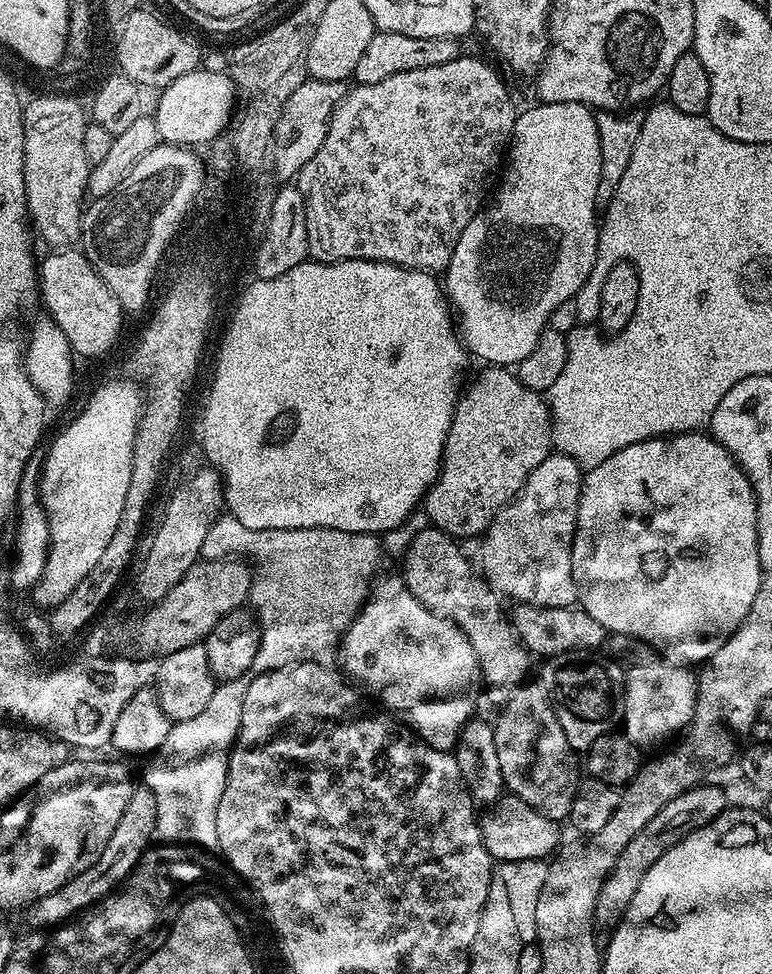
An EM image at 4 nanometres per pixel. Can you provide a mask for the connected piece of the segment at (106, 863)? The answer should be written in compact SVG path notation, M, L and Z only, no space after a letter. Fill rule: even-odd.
M136 786L130 795L130 802L114 830L113 837L106 843L105 849L93 865L82 870L76 877L70 878L58 890L40 900L34 901L27 909L28 920L36 928L59 926L73 918L79 917L85 910L100 903L104 897L115 892L124 879L136 868L144 853L148 851L156 836L156 803L149 788Z

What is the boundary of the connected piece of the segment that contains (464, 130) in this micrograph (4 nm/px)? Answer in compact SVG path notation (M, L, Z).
M461 54L454 62L442 62L442 66L406 70L402 74L392 75L391 78L382 78L382 82L349 87L344 99L336 105L328 120L328 129L318 154L314 154L314 158L310 158L306 166L302 166L298 177L298 187L302 190L302 198L308 211L306 234L309 257L321 264L333 264L339 260L377 260L433 274L447 269L454 254L454 246L458 246L458 238L462 238L462 230L466 230L466 226L470 226L472 219L485 207L486 197L489 195L488 183L491 182L492 175L494 180L501 171L517 115L518 108L512 105L512 96L508 93L503 78L486 61L475 60L468 54Z

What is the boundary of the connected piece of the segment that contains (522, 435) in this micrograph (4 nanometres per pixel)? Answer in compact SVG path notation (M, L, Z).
M488 366L483 370L485 372L478 373L476 381L472 385L469 383L461 391L460 401L456 404L454 418L450 422L450 430L444 443L444 458L440 462L440 472L436 475L436 481L430 485L428 493L424 495L422 501L422 512L428 515L427 523L453 538L461 538L460 536L483 537L484 533L488 531L489 526L492 525L493 518L522 490L526 478L530 478L530 474L535 468L542 466L542 462L546 462L546 458L551 456L554 451L552 446L552 411L548 408L547 399L541 393L530 390L530 386L526 386L516 376L515 371L509 370L507 367Z

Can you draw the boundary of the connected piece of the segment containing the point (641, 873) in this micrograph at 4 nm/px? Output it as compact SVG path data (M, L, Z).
M701 782L696 787L678 794L678 798L666 802L666 806L662 806L662 810L658 810L658 814L654 814L654 818L650 818L650 822L646 822L646 826L642 826L642 830L638 830L634 838L630 838L626 850L622 850L618 862L614 862L614 870L610 870L606 882L602 882L602 890L596 899L597 925L605 930L615 928L616 923L623 918L626 906L630 906L630 898L634 898L642 878L646 878L646 870L650 870L650 866L654 866L654 862L658 862L658 858L662 858L666 850L682 842L682 838L714 822L714 818L721 816L729 804L727 794L718 785L707 782Z

